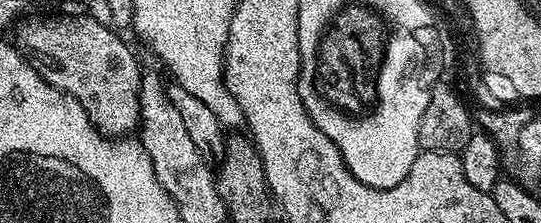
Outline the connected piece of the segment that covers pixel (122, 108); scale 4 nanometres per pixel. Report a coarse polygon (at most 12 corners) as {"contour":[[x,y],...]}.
{"contour":[[27,16],[16,48],[103,137],[142,120],[143,70],[89,16]]}

